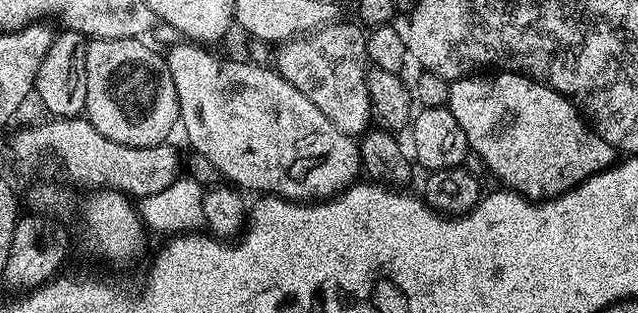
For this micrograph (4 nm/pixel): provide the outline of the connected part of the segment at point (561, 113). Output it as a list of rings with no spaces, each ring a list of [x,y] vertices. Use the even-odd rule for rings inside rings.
[[[499,71],[497,73],[475,73],[467,75],[465,79],[456,79],[450,83],[450,100],[449,109],[452,117],[456,117],[456,121],[460,121],[460,129],[464,129],[466,140],[470,146],[471,152],[482,158],[482,163],[499,179],[503,188],[515,191],[517,195],[522,195],[525,199],[531,201],[541,201],[543,199],[554,199],[558,195],[570,191],[573,187],[578,187],[588,177],[599,175],[601,171],[607,171],[614,166],[616,162],[616,152],[612,145],[608,145],[608,141],[604,141],[604,137],[600,137],[594,132],[593,126],[580,114],[574,104],[569,103],[560,93],[556,93],[550,87],[545,87],[542,83],[536,83],[533,79],[529,79],[527,75],[516,75],[512,71]]]

